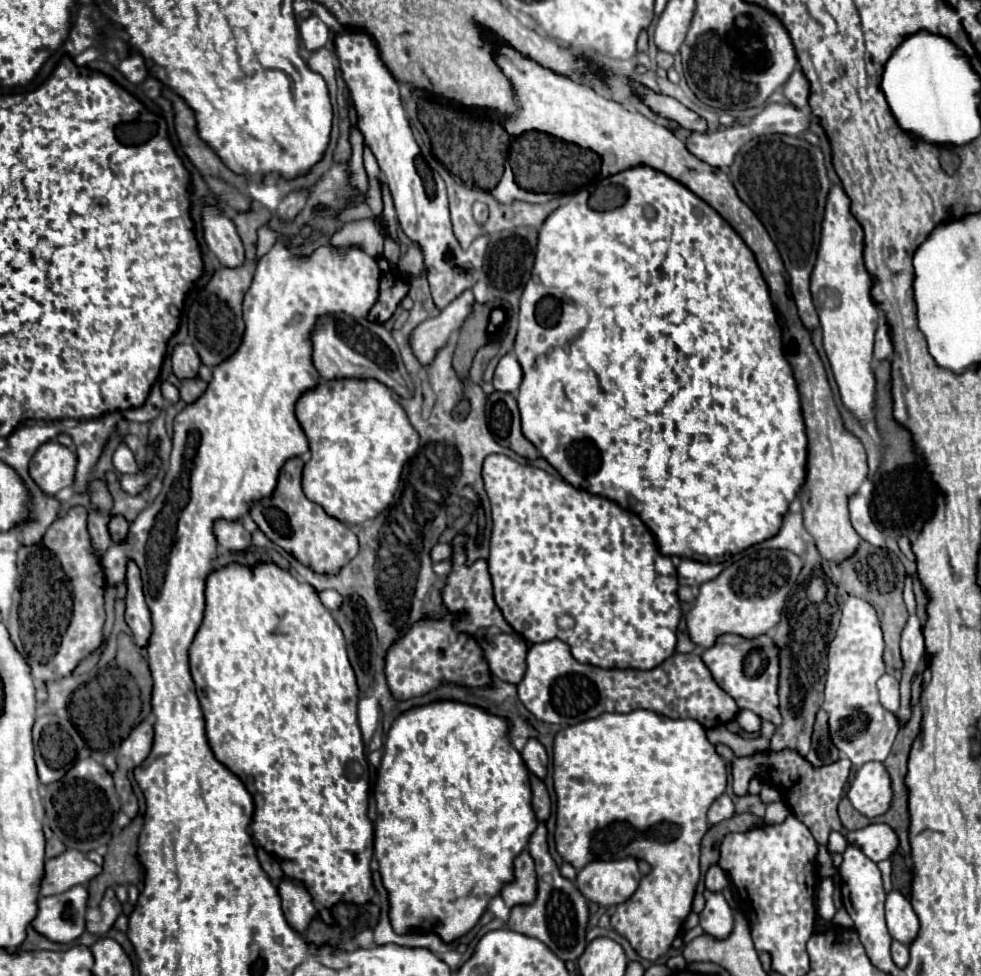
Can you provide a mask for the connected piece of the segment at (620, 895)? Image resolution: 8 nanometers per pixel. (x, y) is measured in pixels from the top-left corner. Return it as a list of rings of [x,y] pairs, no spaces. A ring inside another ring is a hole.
[[[635,858],[625,860],[593,860],[577,872],[575,884],[579,892],[601,906],[625,902],[639,886],[641,874]]]

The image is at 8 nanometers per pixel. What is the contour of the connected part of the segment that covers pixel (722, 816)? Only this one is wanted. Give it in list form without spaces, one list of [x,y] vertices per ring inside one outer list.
[[[723,794],[723,796],[719,796],[719,798],[713,802],[713,806],[709,808],[707,820],[709,820],[711,826],[715,826],[715,824],[719,824],[719,822],[723,822],[723,820],[729,820],[731,816],[735,816],[735,806],[733,806],[731,798],[729,798],[727,794]]]

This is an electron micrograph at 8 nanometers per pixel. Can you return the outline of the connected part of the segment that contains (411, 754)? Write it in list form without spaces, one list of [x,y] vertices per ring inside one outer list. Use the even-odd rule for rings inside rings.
[[[435,700],[425,706],[413,706],[411,710],[399,714],[385,738],[383,746],[383,760],[377,772],[377,784],[375,784],[375,806],[377,806],[377,820],[375,820],[375,858],[379,862],[379,872],[383,886],[389,892],[389,918],[393,924],[393,930],[397,934],[405,934],[411,928],[419,928],[423,932],[435,932],[441,936],[445,942],[453,942],[465,932],[469,932],[481,914],[487,908],[487,902],[497,896],[511,880],[513,872],[513,858],[527,846],[531,832],[537,828],[537,818],[531,808],[531,774],[527,766],[523,764],[521,754],[513,748],[509,740],[509,722],[507,718],[489,714],[487,710],[467,704],[467,702],[457,702],[457,700]]]

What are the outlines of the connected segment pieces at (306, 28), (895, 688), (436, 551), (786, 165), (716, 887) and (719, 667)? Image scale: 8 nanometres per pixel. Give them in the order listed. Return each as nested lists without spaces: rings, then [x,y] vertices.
[[[309,16],[307,20],[303,20],[299,24],[299,32],[309,52],[315,52],[329,44],[329,28],[317,16]]]
[[[883,674],[877,682],[877,688],[883,708],[895,714],[899,710],[899,680],[891,674]]]
[[[435,544],[433,550],[431,550],[431,558],[433,562],[441,562],[441,560],[447,560],[451,556],[451,546],[449,544]]]
[[[757,136],[737,152],[729,174],[739,198],[755,212],[755,216],[769,232],[771,240],[777,244],[785,268],[791,276],[791,294],[799,308],[799,316],[805,328],[813,330],[819,324],[819,316],[811,300],[809,278],[817,258],[825,202],[831,190],[821,148],[809,144],[799,136]]]
[[[717,864],[711,866],[709,872],[707,872],[707,876],[705,876],[705,886],[707,886],[709,890],[713,890],[713,892],[721,892],[727,884],[729,884],[729,878],[727,878],[727,874],[723,872],[723,868],[719,868]]]
[[[723,634],[717,638],[717,642],[711,648],[703,650],[701,658],[711,670],[715,682],[737,702],[739,708],[753,710],[763,720],[769,720],[775,726],[783,722],[779,712],[779,696],[777,696],[779,648],[769,634],[751,638],[751,640],[735,634]]]

